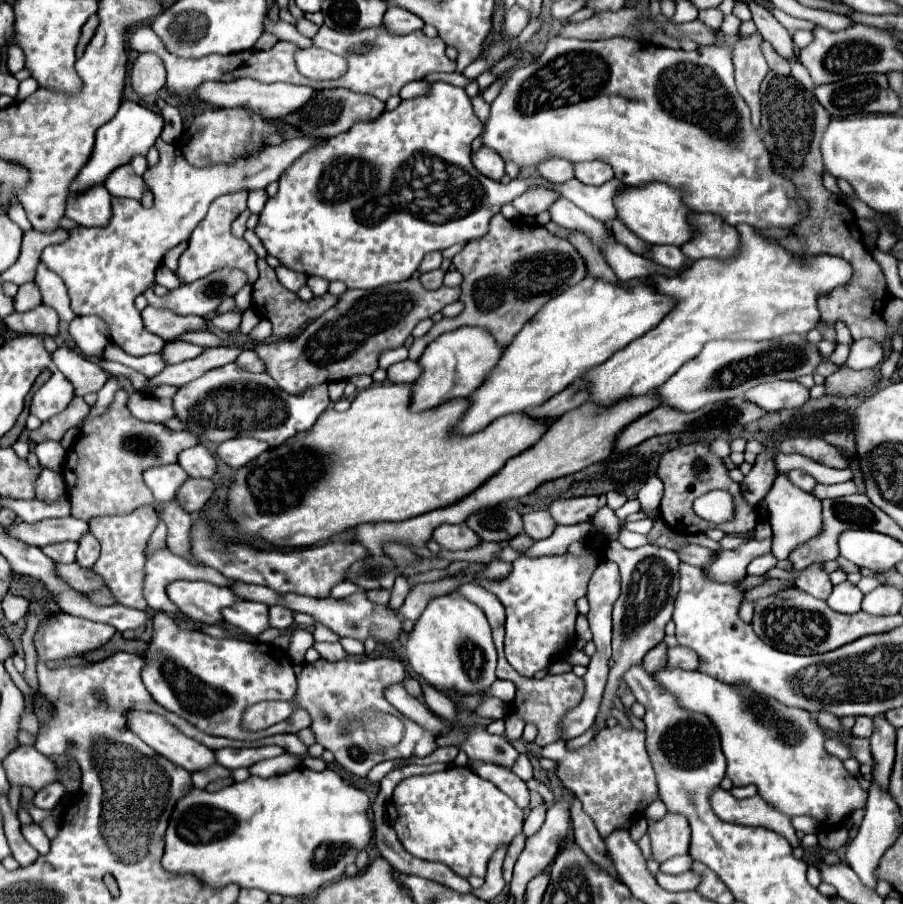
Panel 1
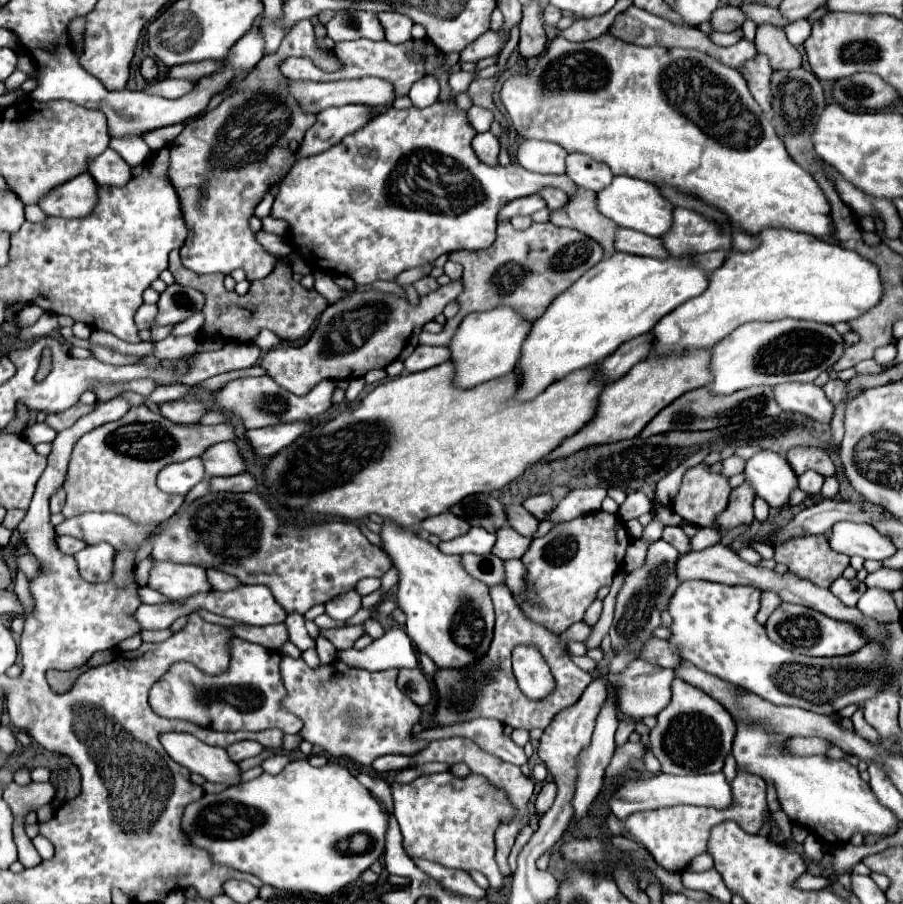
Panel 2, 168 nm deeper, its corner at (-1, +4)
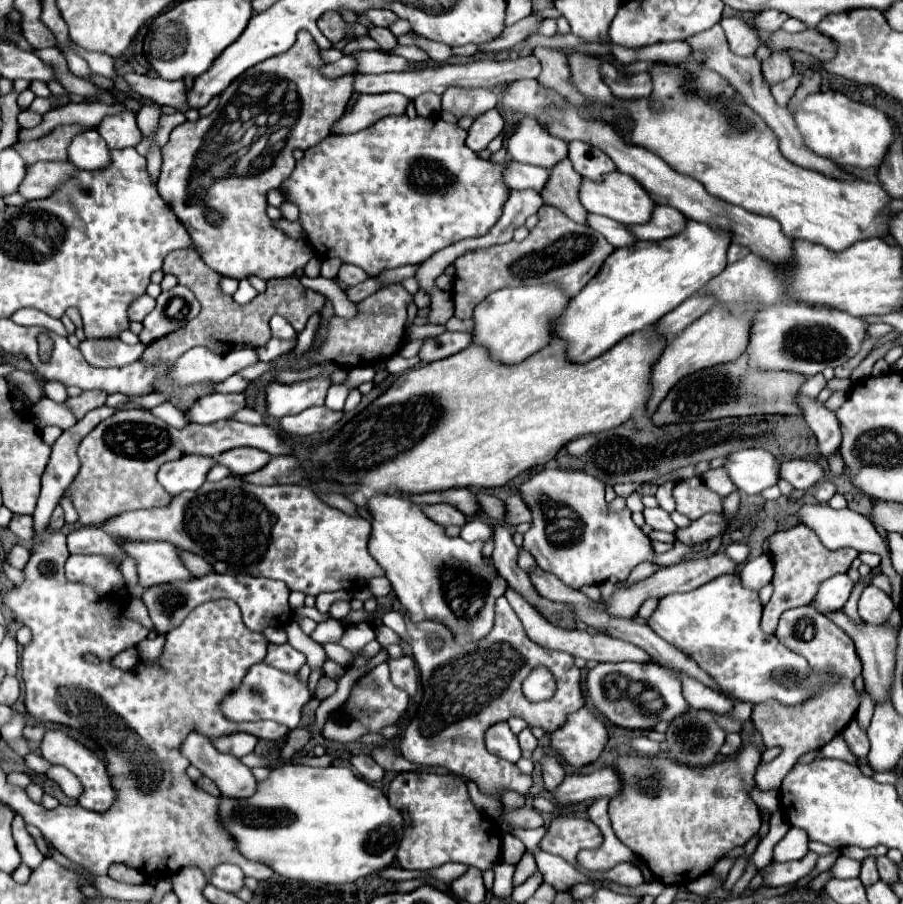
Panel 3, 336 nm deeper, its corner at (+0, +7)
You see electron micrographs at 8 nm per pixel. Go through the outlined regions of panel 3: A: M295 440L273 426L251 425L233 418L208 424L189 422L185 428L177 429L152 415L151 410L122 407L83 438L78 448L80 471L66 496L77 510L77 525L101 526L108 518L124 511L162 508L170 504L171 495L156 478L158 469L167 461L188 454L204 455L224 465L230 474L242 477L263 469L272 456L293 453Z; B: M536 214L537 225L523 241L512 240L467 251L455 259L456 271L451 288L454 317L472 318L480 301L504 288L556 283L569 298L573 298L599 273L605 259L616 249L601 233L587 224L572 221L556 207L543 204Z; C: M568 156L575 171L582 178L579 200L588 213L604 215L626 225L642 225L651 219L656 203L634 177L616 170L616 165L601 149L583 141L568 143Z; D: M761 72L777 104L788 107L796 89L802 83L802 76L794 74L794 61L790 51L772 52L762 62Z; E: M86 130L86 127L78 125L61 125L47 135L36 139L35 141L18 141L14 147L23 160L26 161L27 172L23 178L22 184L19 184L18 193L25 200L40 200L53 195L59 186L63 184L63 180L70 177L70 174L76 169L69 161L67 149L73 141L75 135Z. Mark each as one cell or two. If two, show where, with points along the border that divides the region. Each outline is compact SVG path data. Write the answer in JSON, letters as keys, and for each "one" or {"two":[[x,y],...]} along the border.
{"A":{"two":[[271,456],[266,451],[253,446],[236,446],[213,457]]},"B":"one","C":{"two":[[616,170],[608,172],[597,181],[585,177],[582,178]]},"D":{"two":[[794,75],[775,83],[769,89]]},"E":{"two":[[68,160],[37,160],[27,166]]}}

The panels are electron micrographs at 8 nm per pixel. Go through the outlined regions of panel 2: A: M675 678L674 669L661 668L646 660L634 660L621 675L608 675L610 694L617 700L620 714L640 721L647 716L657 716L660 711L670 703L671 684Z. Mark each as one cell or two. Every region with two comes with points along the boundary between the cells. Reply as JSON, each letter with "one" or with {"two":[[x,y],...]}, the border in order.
{"A":"one"}

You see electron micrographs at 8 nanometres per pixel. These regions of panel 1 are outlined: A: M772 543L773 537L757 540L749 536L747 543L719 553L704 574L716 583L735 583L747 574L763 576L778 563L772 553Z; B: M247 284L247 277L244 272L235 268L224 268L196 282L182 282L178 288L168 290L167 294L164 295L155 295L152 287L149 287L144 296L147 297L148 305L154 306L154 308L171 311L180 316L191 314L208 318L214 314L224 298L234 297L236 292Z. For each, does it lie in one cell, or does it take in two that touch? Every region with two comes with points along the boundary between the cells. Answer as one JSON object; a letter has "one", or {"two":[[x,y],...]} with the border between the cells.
{"A":{"two":[[771,553],[755,557],[746,566],[745,570],[748,573]]},"B":"one"}

